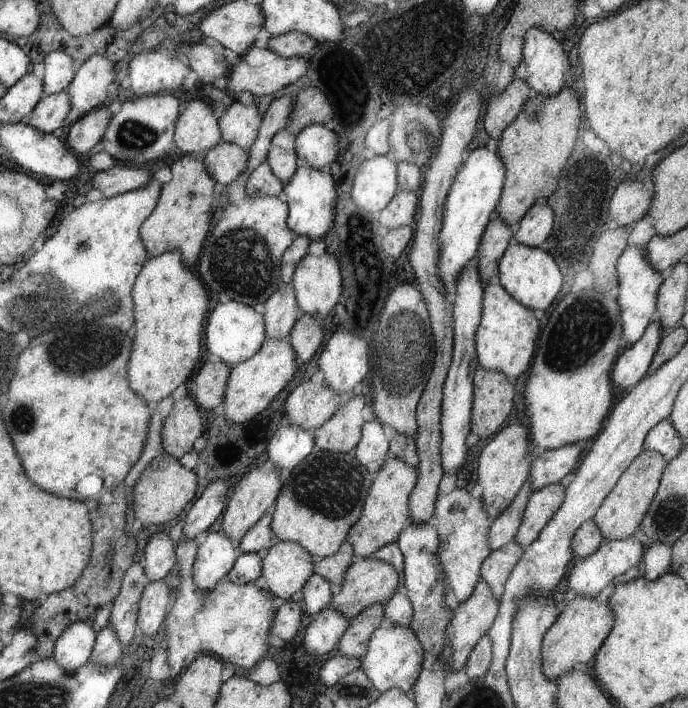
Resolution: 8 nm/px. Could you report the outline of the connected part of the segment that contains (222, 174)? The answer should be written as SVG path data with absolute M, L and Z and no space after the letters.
M222 141L212 150L206 151L202 160L218 187L226 187L245 172L250 155L240 146Z

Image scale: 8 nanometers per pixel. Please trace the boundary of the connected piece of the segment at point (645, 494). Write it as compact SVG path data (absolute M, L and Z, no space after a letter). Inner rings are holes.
M643 450L632 461L629 468L622 473L620 480L602 501L598 512L591 518L600 529L604 539L620 540L639 533L640 526L649 512L649 507L652 506L667 463L665 457L660 453Z

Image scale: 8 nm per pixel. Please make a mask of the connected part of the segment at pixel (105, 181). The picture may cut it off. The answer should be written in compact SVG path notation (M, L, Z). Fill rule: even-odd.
M116 164L107 171L94 173L93 187L100 190L105 197L113 197L126 191L144 186L152 176L146 170L126 164Z

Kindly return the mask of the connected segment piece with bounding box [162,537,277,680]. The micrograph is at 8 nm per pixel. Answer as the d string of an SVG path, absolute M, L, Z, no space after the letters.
M181 537L176 544L175 553L177 562L180 563L180 575L182 581L177 587L176 601L165 616L163 626L166 631L168 664L171 666L171 673L167 680L180 674L182 668L188 667L194 659L200 655L217 656L220 660L225 660L232 667L252 670L261 660L262 656L268 652L268 632L270 632L272 621L275 620L277 608L272 602L271 592L262 589L254 582L236 584L230 579L224 578L209 593L201 593L193 580L193 564L197 558L197 548L200 538Z

